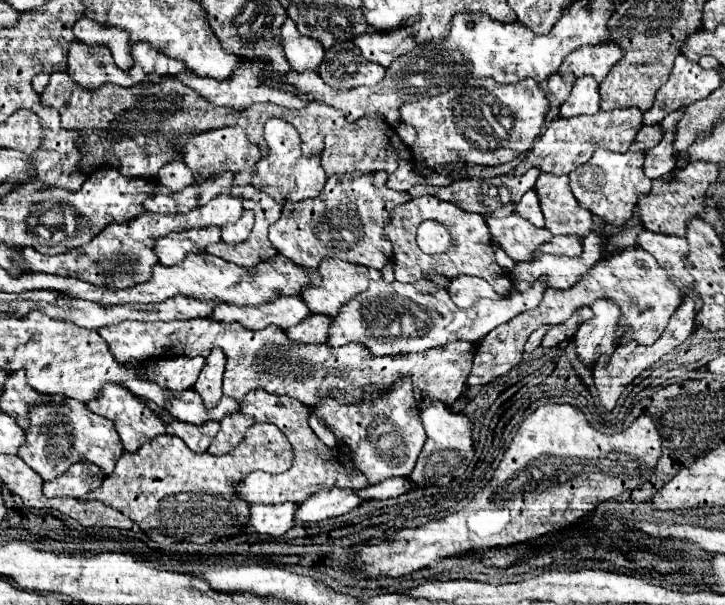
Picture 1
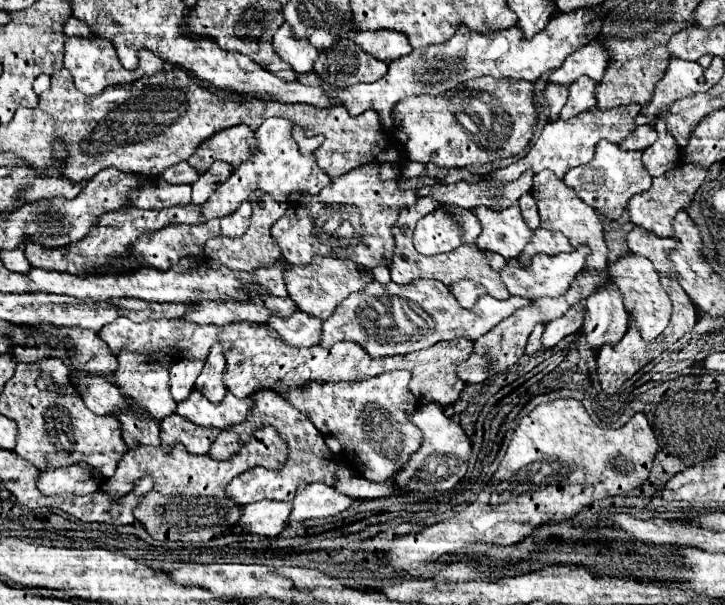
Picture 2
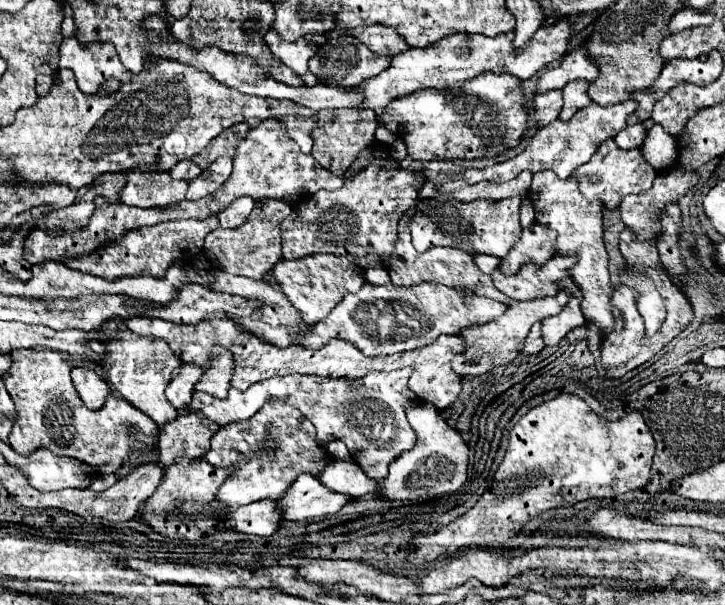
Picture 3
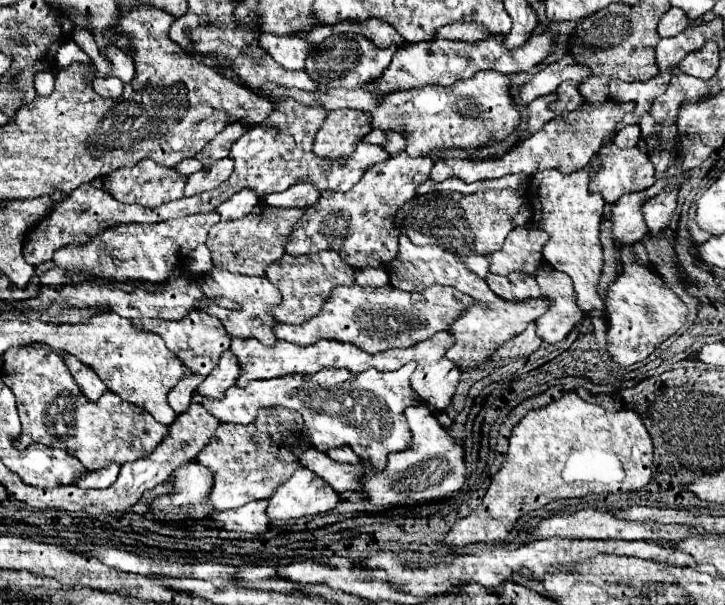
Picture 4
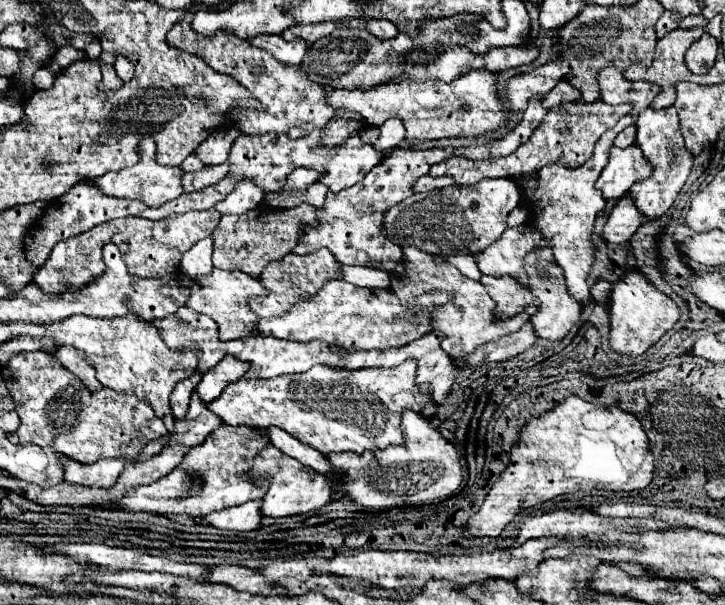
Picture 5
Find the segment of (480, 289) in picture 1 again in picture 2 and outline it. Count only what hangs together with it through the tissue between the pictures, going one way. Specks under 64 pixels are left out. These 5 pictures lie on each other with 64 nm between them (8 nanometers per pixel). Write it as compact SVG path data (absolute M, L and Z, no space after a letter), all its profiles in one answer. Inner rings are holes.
M460 280L460 282L452 284L450 286L450 292L456 296L456 300L458 300L458 304L462 308L472 308L474 302L476 302L476 298L482 296L482 294L486 294L484 292L484 286L482 284L476 284L472 280L466 280L466 282Z

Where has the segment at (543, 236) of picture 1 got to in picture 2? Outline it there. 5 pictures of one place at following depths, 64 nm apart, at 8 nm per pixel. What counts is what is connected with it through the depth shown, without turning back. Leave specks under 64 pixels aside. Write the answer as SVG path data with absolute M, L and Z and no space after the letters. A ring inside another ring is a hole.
M518 202L498 212L486 206L476 206L472 212L482 224L482 232L476 238L476 246L482 252L496 252L508 260L522 252L532 230L524 224Z

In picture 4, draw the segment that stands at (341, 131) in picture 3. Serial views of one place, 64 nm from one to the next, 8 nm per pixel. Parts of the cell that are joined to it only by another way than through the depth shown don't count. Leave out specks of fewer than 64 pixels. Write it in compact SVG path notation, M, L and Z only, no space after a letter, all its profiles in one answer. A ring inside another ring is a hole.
M334 110L316 132L314 152L322 158L346 160L356 144L372 130L368 116L356 110Z

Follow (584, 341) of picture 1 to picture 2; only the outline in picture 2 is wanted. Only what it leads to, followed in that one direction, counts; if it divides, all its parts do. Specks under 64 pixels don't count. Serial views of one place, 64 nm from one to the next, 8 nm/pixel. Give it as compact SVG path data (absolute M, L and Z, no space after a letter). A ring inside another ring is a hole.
M608 280L606 284L596 286L596 290L586 298L586 314L582 332L590 344L590 348L598 350L604 344L616 344L628 330L628 312L622 304L622 294L616 290L616 284Z

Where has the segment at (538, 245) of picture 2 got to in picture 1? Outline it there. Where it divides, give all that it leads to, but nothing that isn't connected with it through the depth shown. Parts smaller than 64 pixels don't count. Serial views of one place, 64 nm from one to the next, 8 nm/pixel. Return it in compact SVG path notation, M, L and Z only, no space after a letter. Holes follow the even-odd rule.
M552 236L552 240L546 240L538 246L536 254L564 254L564 256L578 256L582 248L580 240L572 240L572 236Z

